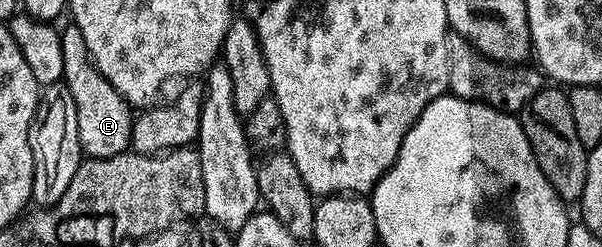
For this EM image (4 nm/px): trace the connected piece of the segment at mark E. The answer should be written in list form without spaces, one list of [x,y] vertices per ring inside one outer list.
[[[72,23],[60,30],[63,53],[63,84],[71,91],[71,99],[75,99],[75,119],[79,131],[79,143],[82,154],[86,158],[98,157],[107,159],[126,152],[131,146],[134,110],[103,79],[103,75],[94,67],[87,51],[87,42],[79,27]]]

